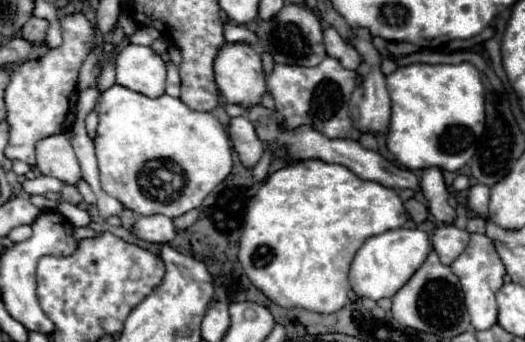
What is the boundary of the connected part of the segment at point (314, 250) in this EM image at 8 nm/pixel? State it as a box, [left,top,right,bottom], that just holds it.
[239,160,407,314]

